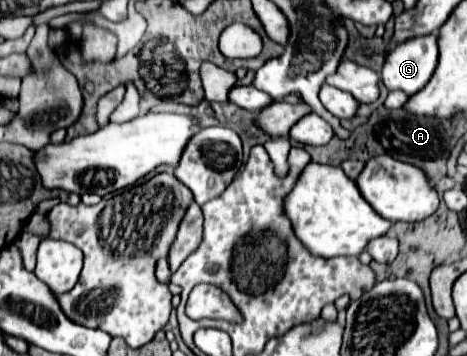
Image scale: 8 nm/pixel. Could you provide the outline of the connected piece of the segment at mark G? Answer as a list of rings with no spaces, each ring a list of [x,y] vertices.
[[[423,36],[395,46],[385,60],[381,78],[387,90],[403,90],[409,96],[425,88],[437,68],[437,36]]]

